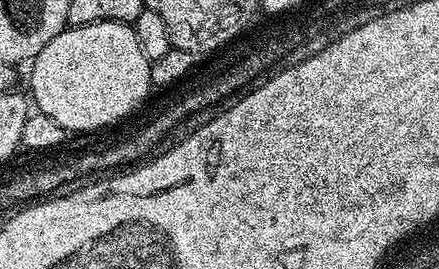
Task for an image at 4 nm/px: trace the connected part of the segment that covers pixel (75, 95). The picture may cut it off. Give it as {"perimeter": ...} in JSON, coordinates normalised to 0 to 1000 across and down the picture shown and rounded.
{"perimeter":[[[237,74],[223,89],[157,97],[116,141],[116,156],[107,156],[107,171],[98,171],[91,201],[73,223],[64,338],[82,413],[107,424],[107,439],[125,439],[125,454],[134,454],[150,494],[212,491],[219,476],[239,476],[257,457],[264,465],[303,431],[301,416],[328,379],[330,353],[344,342],[342,234],[326,186],[317,186],[317,141],[308,141],[301,89]]]}

